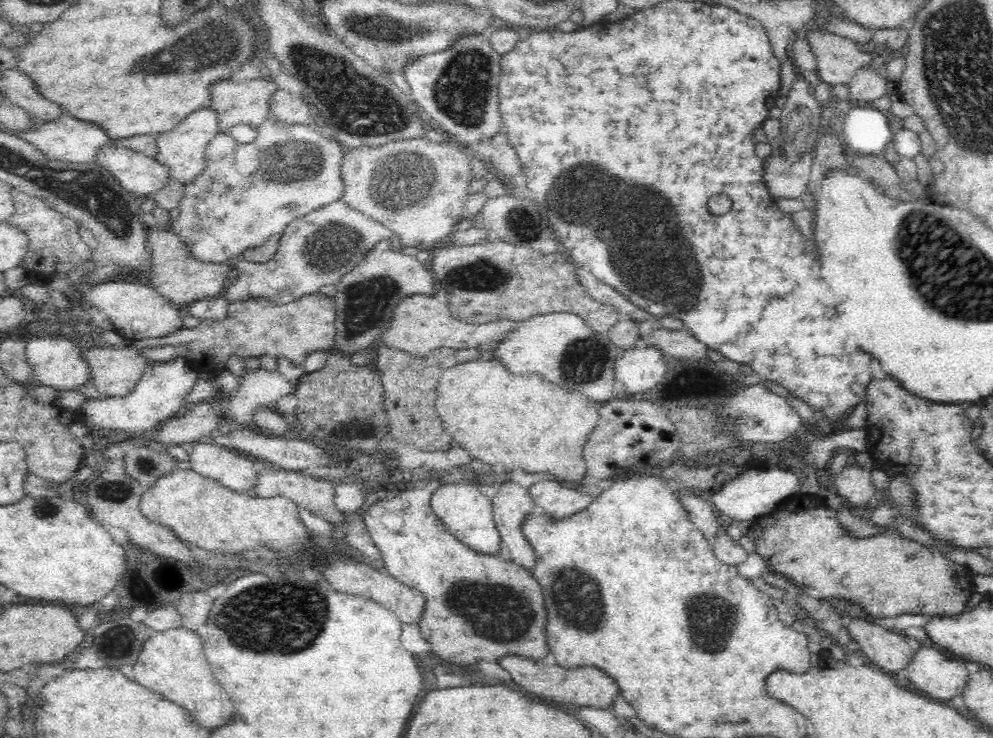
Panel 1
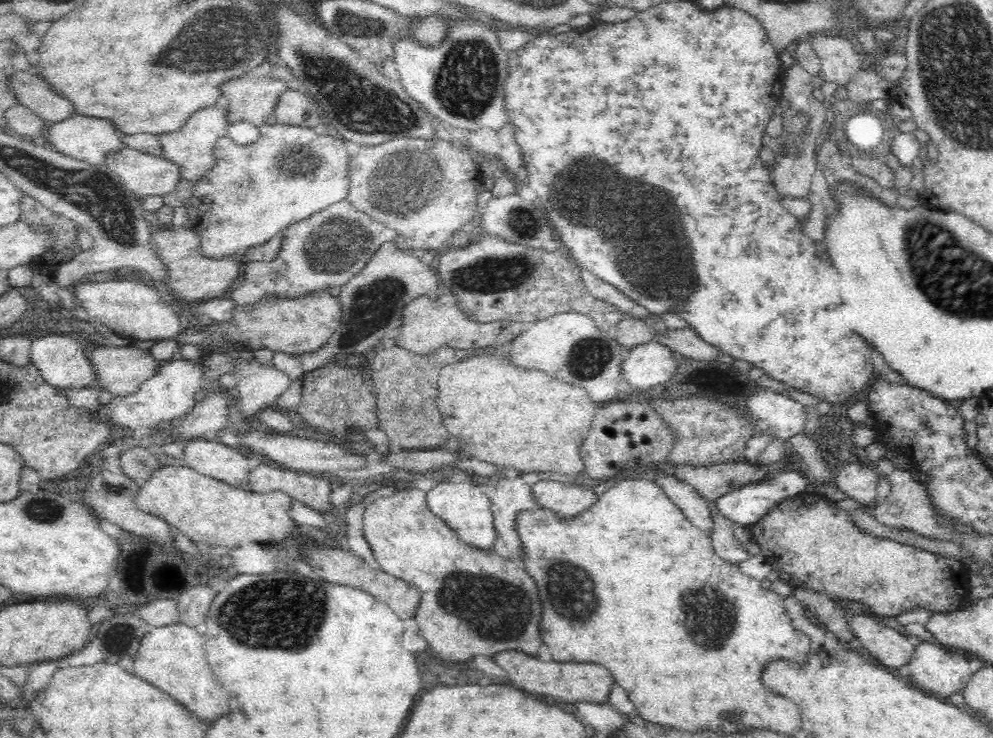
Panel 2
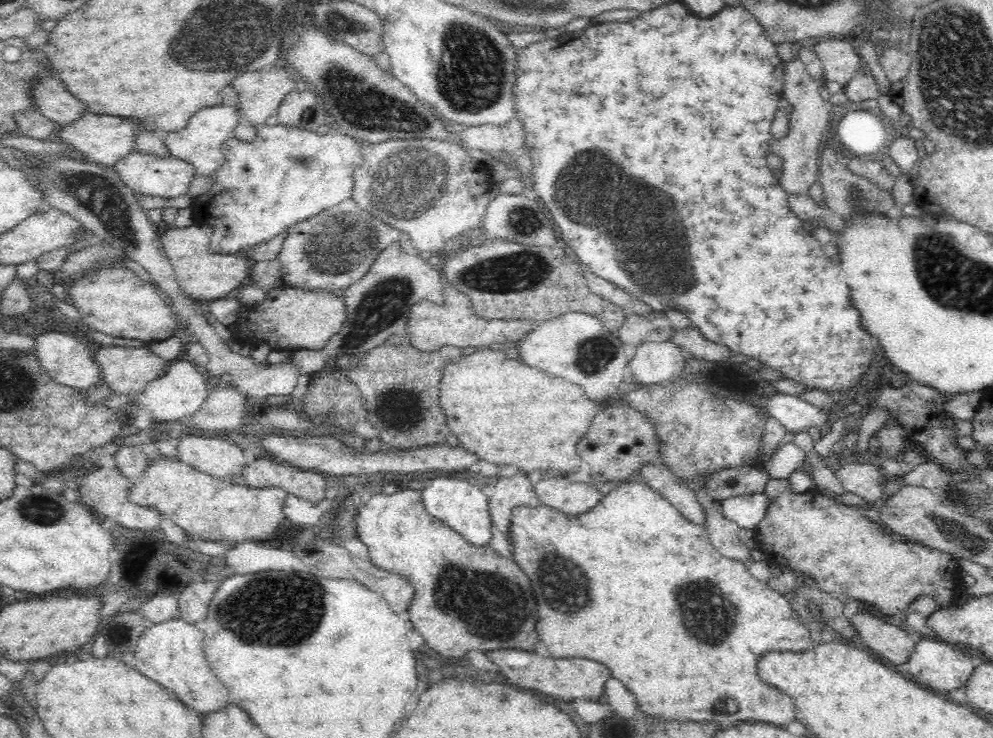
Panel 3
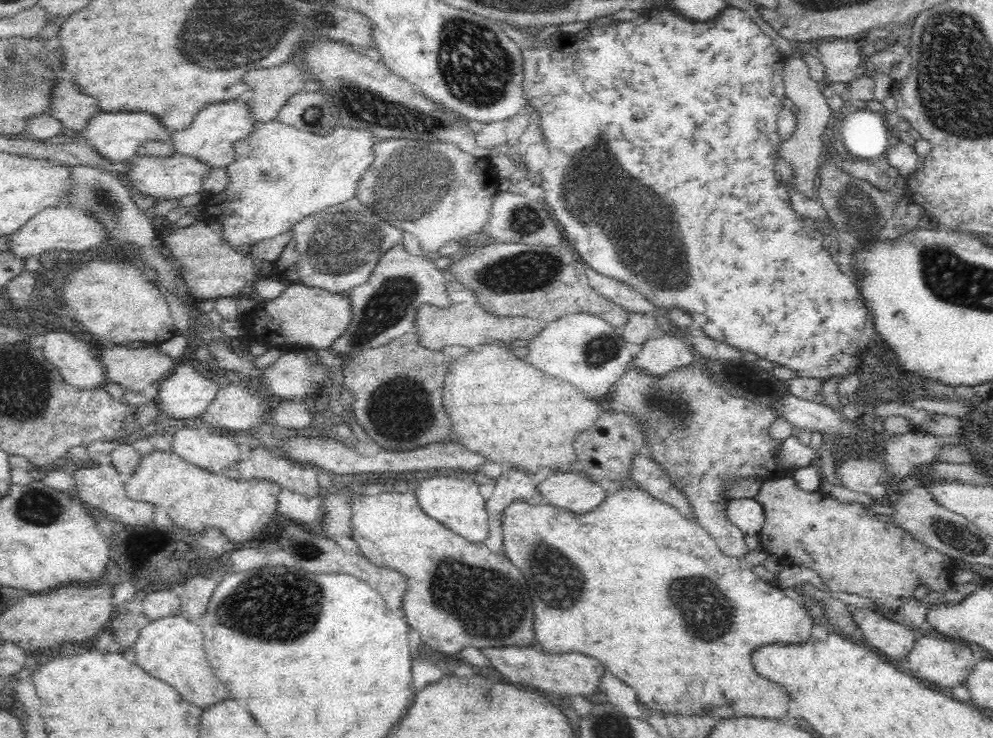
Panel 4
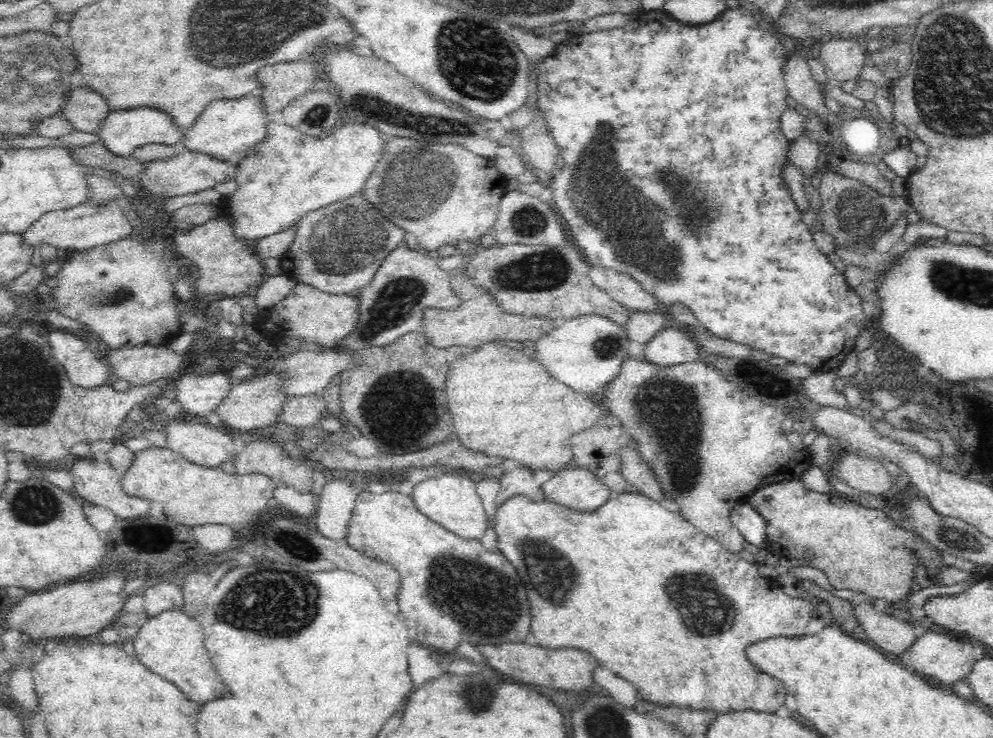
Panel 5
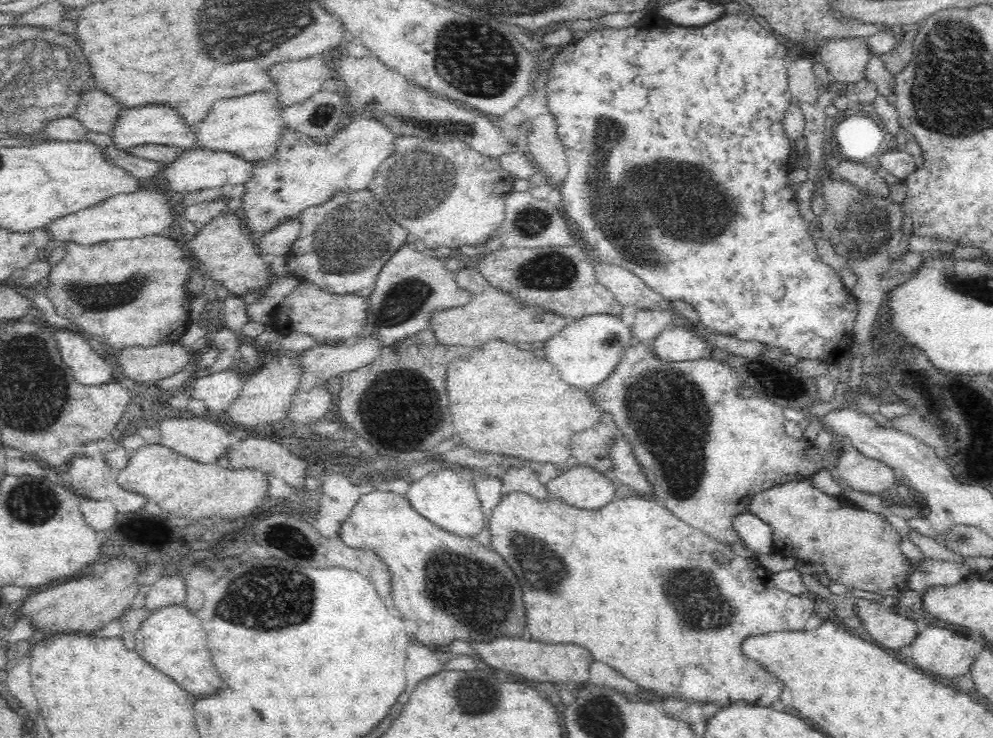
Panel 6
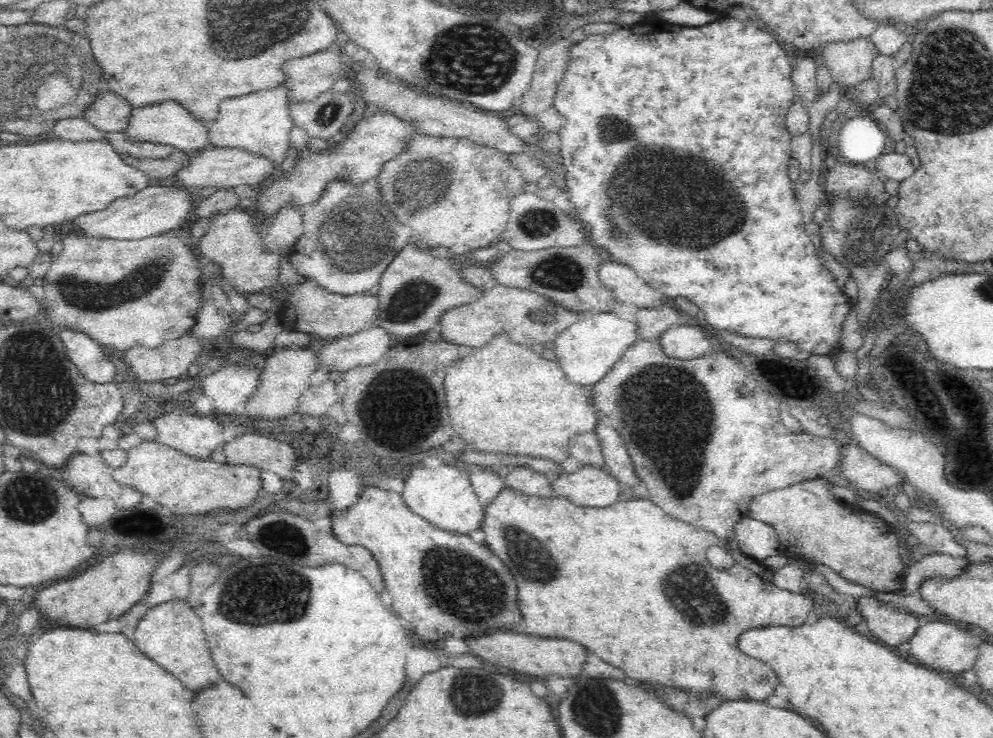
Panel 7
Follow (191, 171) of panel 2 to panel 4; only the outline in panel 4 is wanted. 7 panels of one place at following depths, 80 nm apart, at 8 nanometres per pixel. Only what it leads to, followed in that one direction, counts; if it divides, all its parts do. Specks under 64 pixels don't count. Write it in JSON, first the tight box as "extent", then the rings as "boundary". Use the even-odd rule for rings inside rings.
{"extent":[170,97,256,170],"boundary":[[[248,97],[212,103],[205,106],[192,121],[188,128],[181,131],[172,131],[170,142],[174,145],[176,153],[194,156],[202,163],[208,165],[210,170],[216,170],[232,164],[236,160],[234,144],[240,140],[246,140],[254,132],[256,119],[250,111]]]}

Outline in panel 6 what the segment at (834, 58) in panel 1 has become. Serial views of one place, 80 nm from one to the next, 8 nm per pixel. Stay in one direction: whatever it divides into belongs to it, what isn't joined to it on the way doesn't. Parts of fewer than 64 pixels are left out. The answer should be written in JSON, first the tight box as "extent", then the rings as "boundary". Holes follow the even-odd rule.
{"extent":[817,37,871,85],"boundary":[[[865,37],[829,39],[817,48],[820,60],[834,76],[835,85],[848,85],[866,79],[866,66],[871,53]]]}

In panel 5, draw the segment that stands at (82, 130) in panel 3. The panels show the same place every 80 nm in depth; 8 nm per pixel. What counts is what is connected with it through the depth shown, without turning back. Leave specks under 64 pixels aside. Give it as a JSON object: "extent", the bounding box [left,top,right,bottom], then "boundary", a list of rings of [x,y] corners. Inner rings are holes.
{"extent":[96,107,184,156],"boundary":[[[152,107],[111,111],[106,116],[106,120],[100,124],[96,136],[111,153],[118,156],[132,155],[135,148],[144,144],[172,144],[182,147],[182,142],[184,142],[184,130],[176,127],[174,119],[170,118],[166,111]]]}

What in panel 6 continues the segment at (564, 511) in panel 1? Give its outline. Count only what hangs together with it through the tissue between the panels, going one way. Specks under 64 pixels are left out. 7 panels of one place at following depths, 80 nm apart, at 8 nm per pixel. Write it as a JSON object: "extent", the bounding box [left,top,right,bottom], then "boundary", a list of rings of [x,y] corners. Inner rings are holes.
{"extent":[546,464,615,510],"boundary":[[[577,464],[564,468],[561,475],[546,484],[549,497],[562,499],[570,506],[592,510],[610,504],[615,496],[614,483],[596,469]]]}

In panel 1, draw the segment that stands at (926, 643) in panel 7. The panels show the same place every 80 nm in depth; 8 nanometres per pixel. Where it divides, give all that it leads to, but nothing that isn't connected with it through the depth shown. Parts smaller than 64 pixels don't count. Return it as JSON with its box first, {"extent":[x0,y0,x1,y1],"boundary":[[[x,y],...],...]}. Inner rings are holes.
{"extent":[906,646,970,700],"boundary":[[[926,646],[915,651],[906,672],[912,688],[940,700],[963,694],[970,675],[965,662],[950,660],[937,648]]]}

